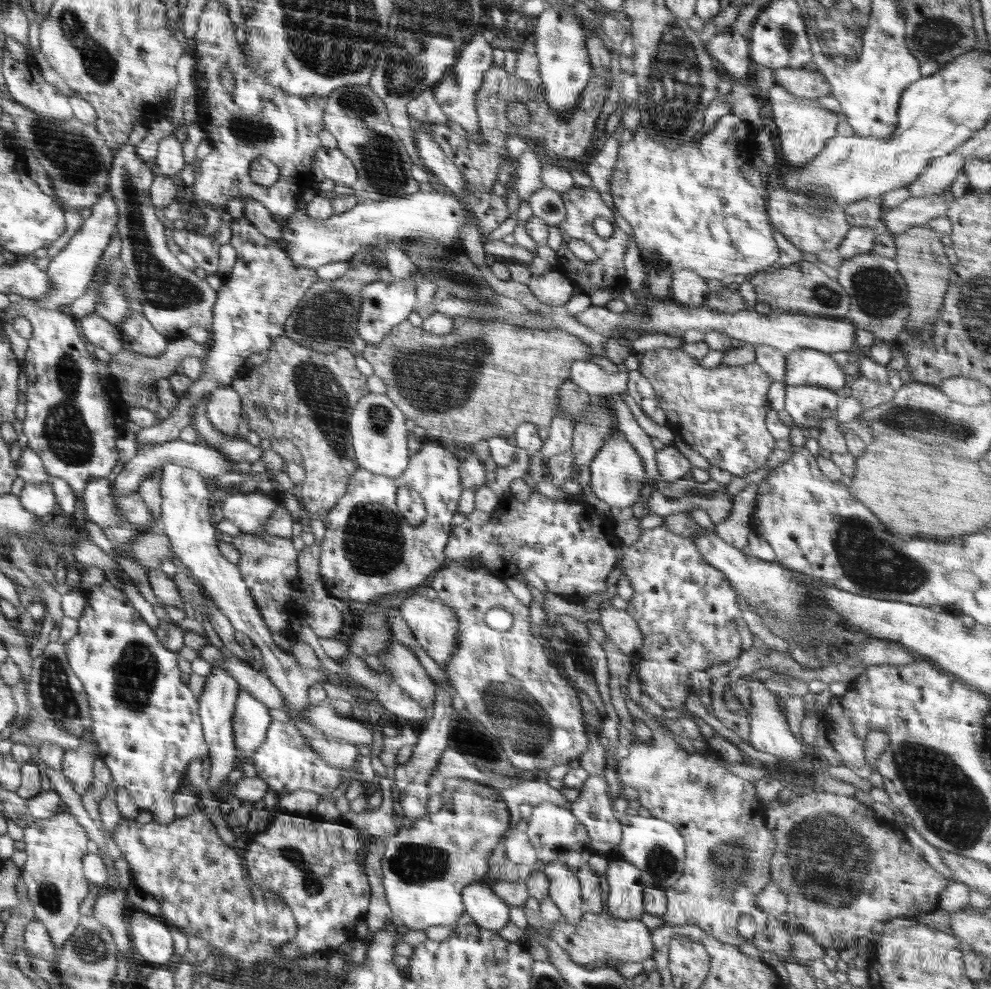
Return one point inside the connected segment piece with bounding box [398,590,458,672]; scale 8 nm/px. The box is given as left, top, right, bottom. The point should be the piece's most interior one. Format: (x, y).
(435, 627)

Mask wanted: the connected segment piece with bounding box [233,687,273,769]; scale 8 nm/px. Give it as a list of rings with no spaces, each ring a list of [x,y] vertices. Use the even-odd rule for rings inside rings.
[[[240,687],[233,715],[233,735],[237,754],[234,768],[242,768],[238,762],[242,757],[252,759],[252,753],[265,741],[272,722],[270,710],[263,702]]]

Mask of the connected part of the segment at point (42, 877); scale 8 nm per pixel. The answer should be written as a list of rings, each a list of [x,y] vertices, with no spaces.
[[[64,805],[52,817],[34,819],[23,828],[27,858],[21,876],[26,884],[26,894],[35,918],[47,927],[52,943],[59,953],[66,939],[76,931],[81,917],[80,905],[90,892],[90,882],[82,868],[82,857],[89,853],[88,834],[68,810]]]

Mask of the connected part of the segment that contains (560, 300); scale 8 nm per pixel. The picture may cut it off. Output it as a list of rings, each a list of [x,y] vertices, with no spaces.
[[[550,271],[540,276],[530,276],[527,284],[532,294],[547,307],[566,305],[577,291],[571,280],[562,273]]]

